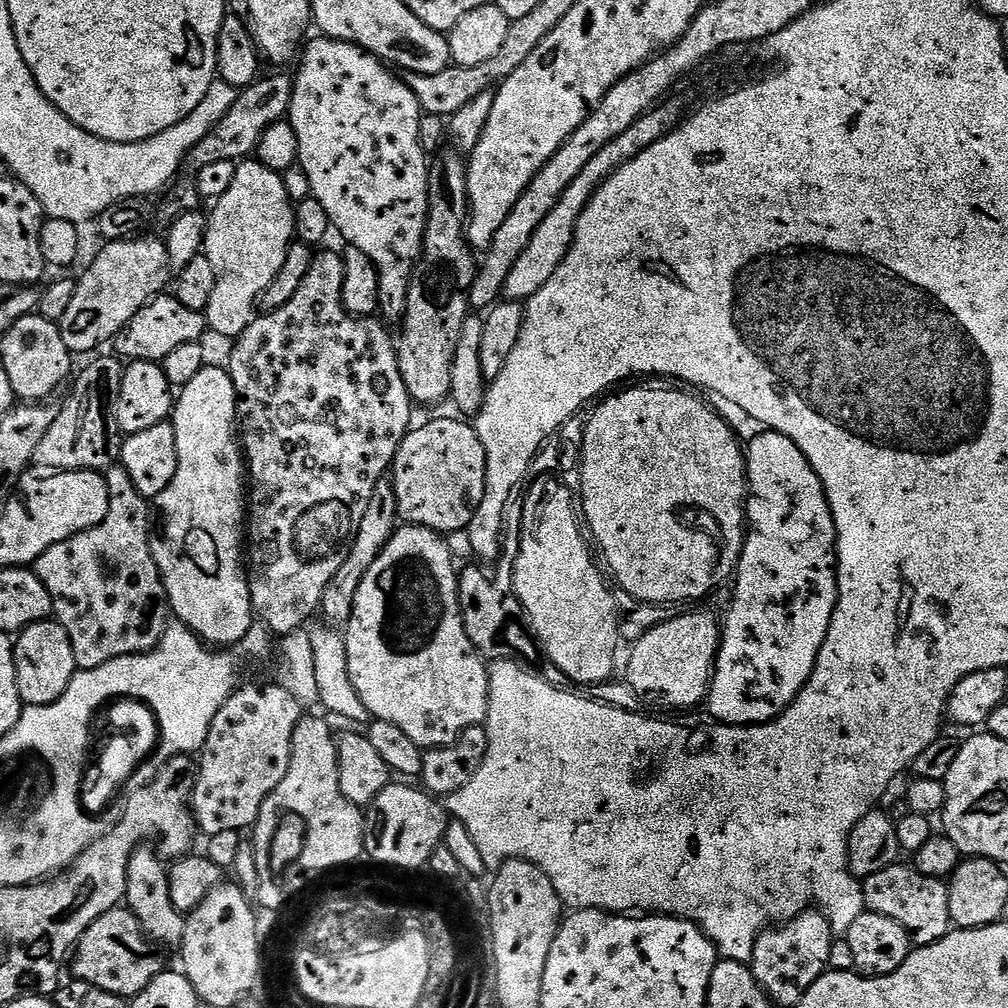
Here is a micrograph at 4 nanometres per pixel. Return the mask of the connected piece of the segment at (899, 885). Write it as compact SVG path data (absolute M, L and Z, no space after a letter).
M897 862L886 870L878 870L878 874L863 877L862 883L865 909L894 918L908 931L913 945L938 942L953 927L948 886L939 876L927 876L915 866L907 868L904 862Z

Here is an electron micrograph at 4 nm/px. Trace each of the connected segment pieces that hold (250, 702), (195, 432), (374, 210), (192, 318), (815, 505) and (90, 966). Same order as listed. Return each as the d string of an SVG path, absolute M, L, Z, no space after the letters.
M277 682L237 687L222 710L214 714L214 722L210 722L204 747L198 753L196 784L192 787L190 801L192 819L205 837L226 834L226 830L243 833L255 825L262 802L275 790L278 782L286 778L286 770L290 770L292 739L301 718L302 707L299 702Z
M205 366L190 378L190 382L179 389L174 400L174 407L170 417L174 426L174 438L178 438L178 470L174 474L174 482L162 490L154 501L154 512L160 515L160 521L155 521L154 535L152 536L152 553L154 562L158 566L160 576L164 580L164 589L168 595L168 606L171 615L179 623L184 624L191 632L196 633L209 646L228 646L232 640L232 616L240 612L240 596L248 591L248 577L246 575L246 560L242 555L242 529L246 524L246 464L242 459L242 445L238 439L238 421L236 419L236 391L234 382L230 378L227 367L212 368Z
M323 34L317 35L317 37L317 40L309 39L303 45L302 55L298 60L300 69L294 72L292 97L290 98L290 106L286 117L288 123L294 126L294 134L298 134L298 154L300 155L298 166L302 170L306 170L306 178L310 178L310 186L312 187L311 199L322 202L322 207L325 208L333 229L337 233L340 231L348 239L347 243L351 247L362 250L362 254L366 254L366 258L370 258L370 262L374 262L374 266L378 270L379 315L385 321L396 320L396 322L400 322L404 319L404 311L408 301L408 287L412 281L412 269L415 268L420 253L424 251L424 231L428 225L428 173L430 171L430 160L422 150L418 138L418 126L420 125L422 109L414 90L410 90L410 86L404 83L403 79L395 71L390 70L385 61L379 60L371 52L367 52L366 49L359 48L357 44L331 40Z
M161 294L156 296L122 330L116 335L114 341L115 355L125 361L150 360L163 362L166 354L171 354L178 346L186 346L186 342L195 340L203 341L206 333L206 316L204 312L190 310L190 306L182 306L182 302L176 300L175 295Z
M764 436L756 440L752 445L752 486L755 489L755 499L752 506L746 511L746 539L744 550L740 554L740 562L734 573L736 580L736 597L732 600L732 610L722 624L722 639L720 650L716 653L716 666L712 674L712 682L706 697L706 705L713 712L719 723L734 724L740 727L748 727L751 724L767 724L775 720L785 708L791 704L793 698L804 689L804 683L810 678L812 667L816 665L816 659L820 653L822 642L828 633L828 627L832 621L832 615L836 609L836 527L832 511L828 505L828 499L824 493L824 487L818 474L812 475L808 465L801 459L800 453L792 447L787 440L776 436Z
M117 906L112 908L106 914L102 914L102 918L98 918L94 923L90 925L90 927L80 935L80 940L76 943L74 951L70 956L70 964L72 960L72 973L71 975L78 980L84 980L91 987L101 988L102 990L110 990L110 994L118 994L119 996L123 996L125 998L131 998L136 996L142 990L146 990L146 986L150 986L150 982L160 973L165 971L166 964L164 964L164 956L160 952L161 949L157 947L155 943L149 940L147 934L140 929L139 923L136 921L136 916L133 912L128 911L127 907Z

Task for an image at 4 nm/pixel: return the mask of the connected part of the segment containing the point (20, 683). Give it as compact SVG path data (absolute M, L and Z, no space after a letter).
M55 619L31 624L15 637L16 685L25 705L37 708L54 703L70 686L78 669L74 662L74 646L70 646L70 634Z

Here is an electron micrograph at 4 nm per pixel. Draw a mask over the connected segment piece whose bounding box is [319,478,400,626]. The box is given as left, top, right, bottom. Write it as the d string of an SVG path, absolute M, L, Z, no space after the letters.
M391 479L380 480L378 486L374 486L374 494L370 494L370 506L366 506L366 518L362 518L362 526L354 538L354 546L350 550L346 562L342 562L338 574L334 574L334 578L330 578L330 586L326 586L326 590L322 594L319 615L325 616L323 619L329 625L347 625L354 610L354 598L358 594L358 586L362 582L362 578L366 578L366 570L370 570L370 566L374 566L374 558L378 558L378 554L382 554L386 542L390 542L399 520L398 498L394 494Z

